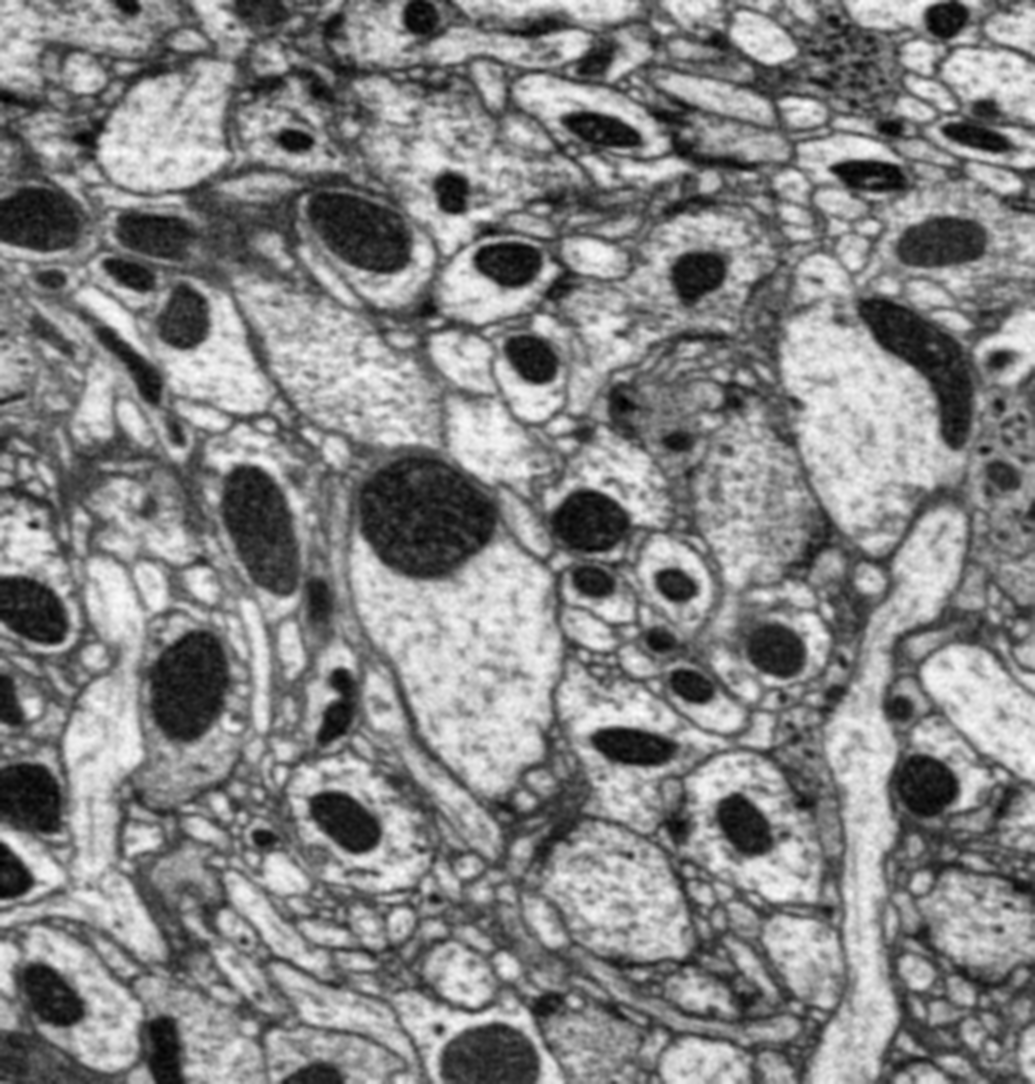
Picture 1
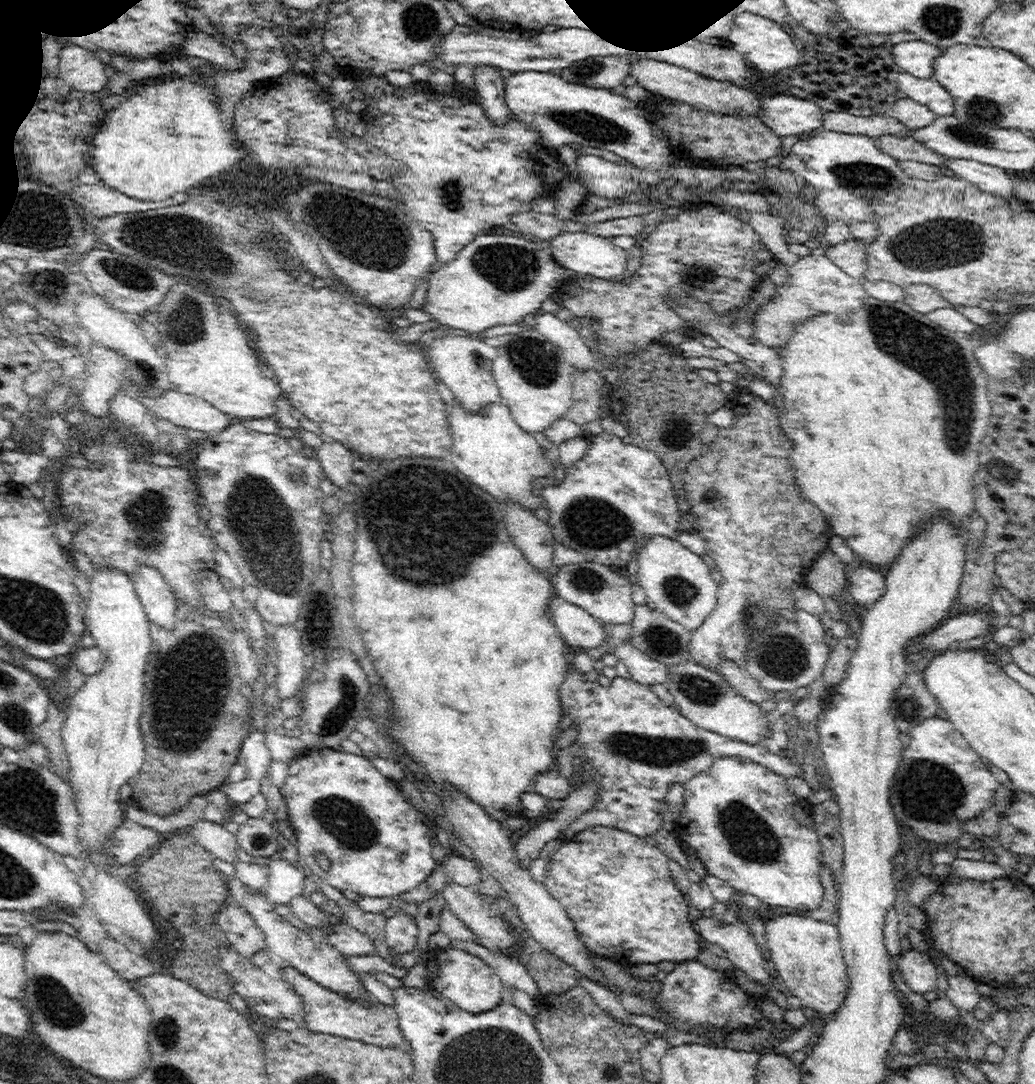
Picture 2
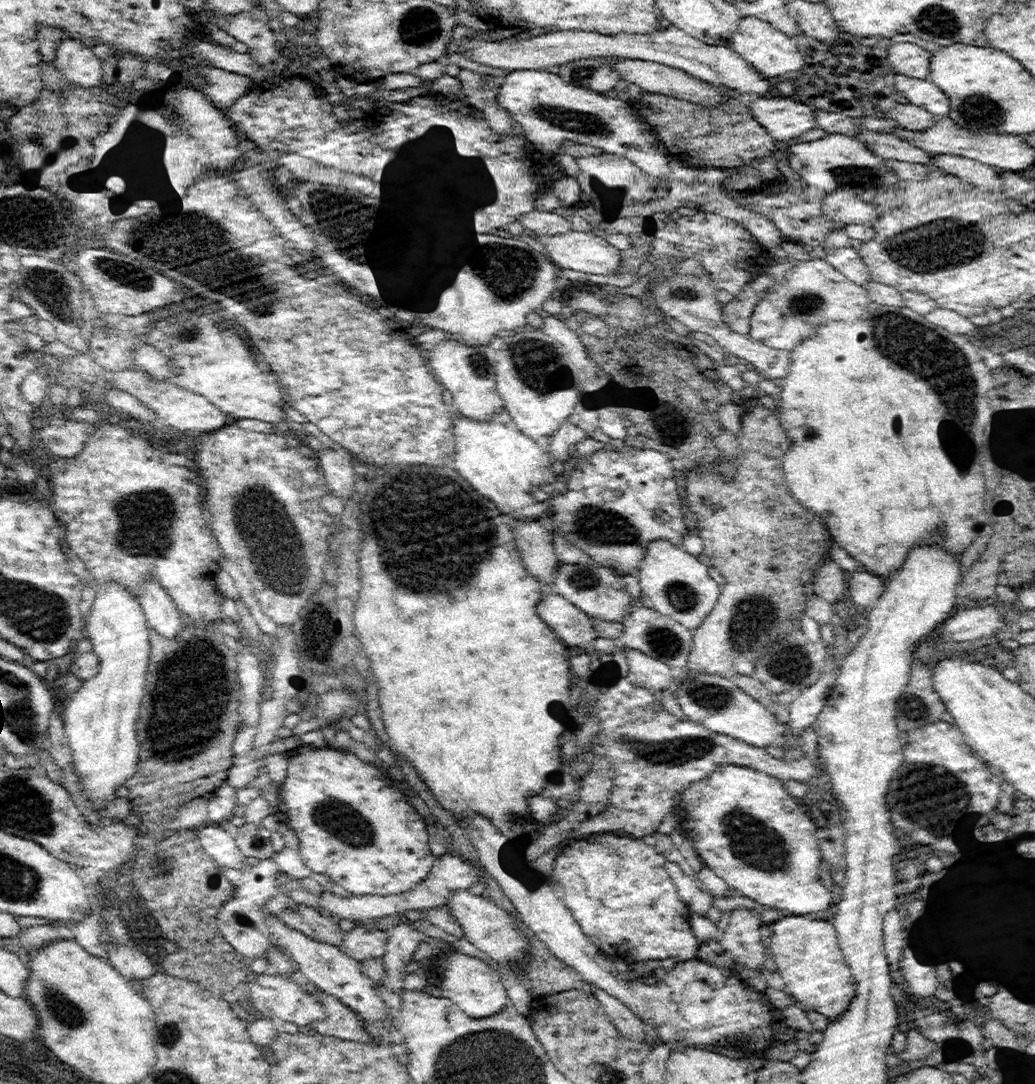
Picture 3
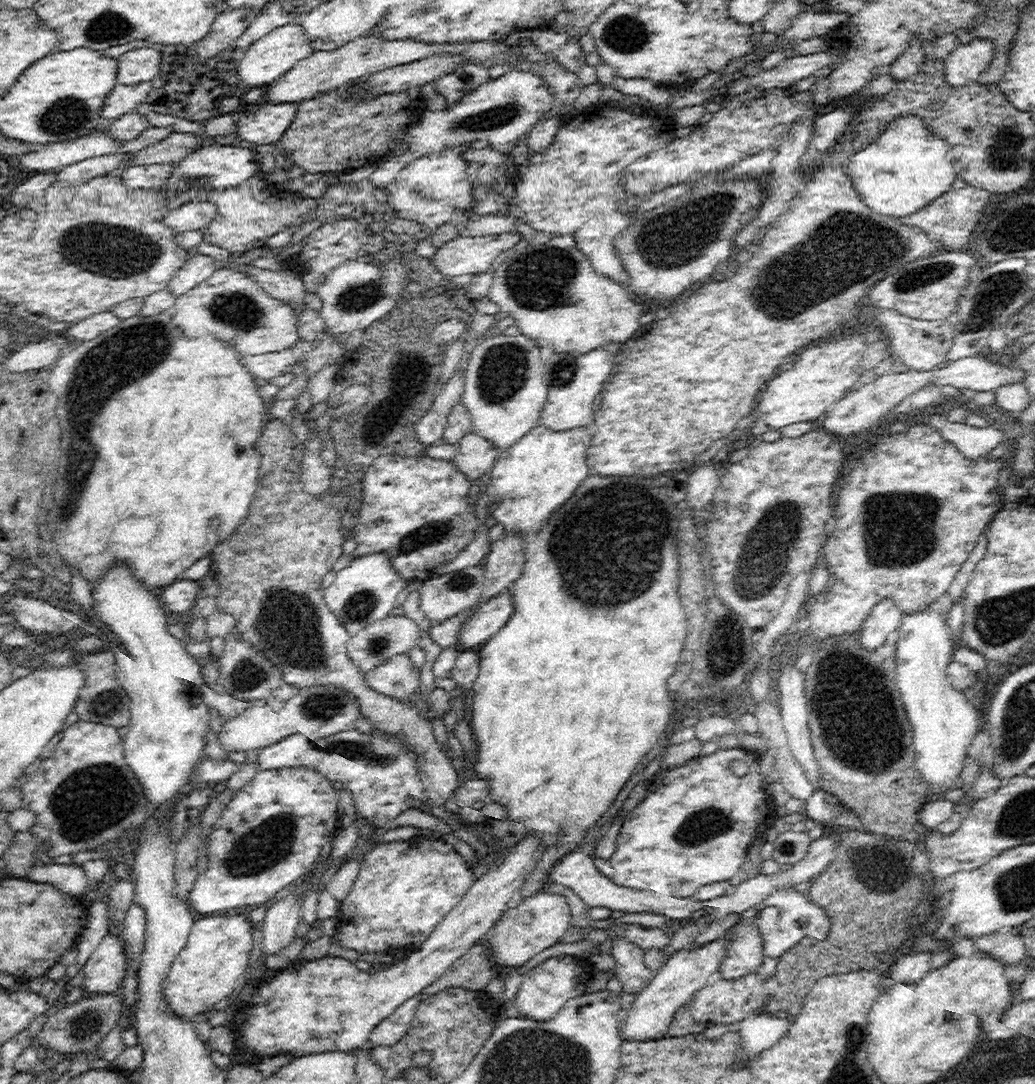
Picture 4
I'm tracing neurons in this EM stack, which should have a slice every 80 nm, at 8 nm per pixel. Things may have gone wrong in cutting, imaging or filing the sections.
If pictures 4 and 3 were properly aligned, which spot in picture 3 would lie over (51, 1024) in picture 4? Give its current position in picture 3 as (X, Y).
(974, 1028)

